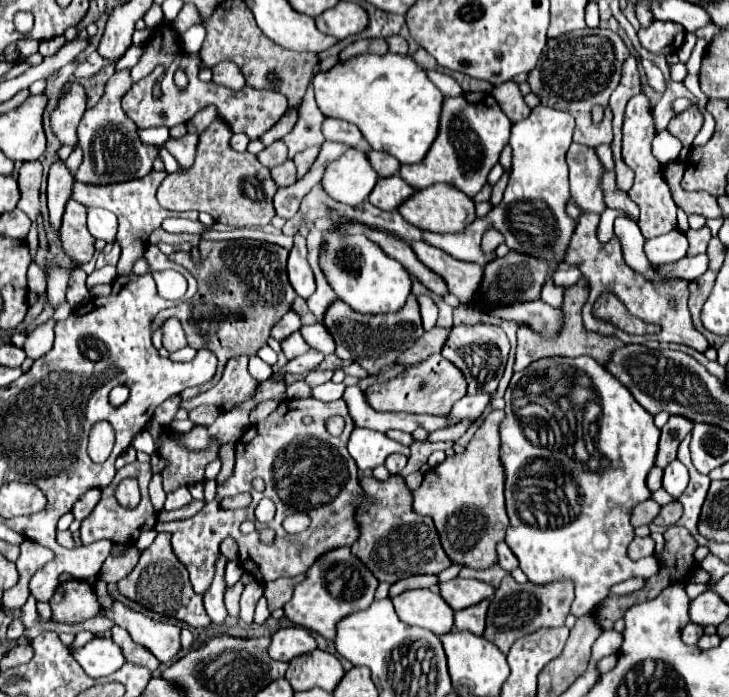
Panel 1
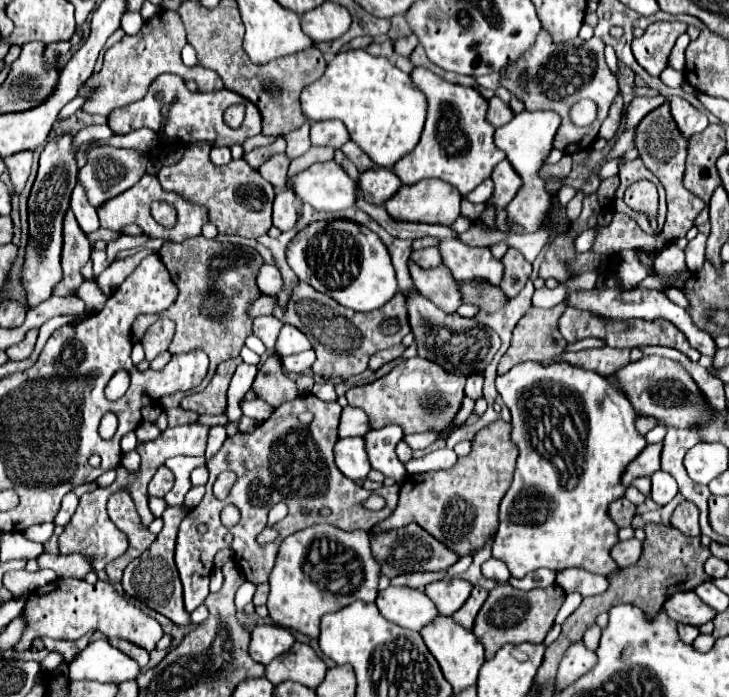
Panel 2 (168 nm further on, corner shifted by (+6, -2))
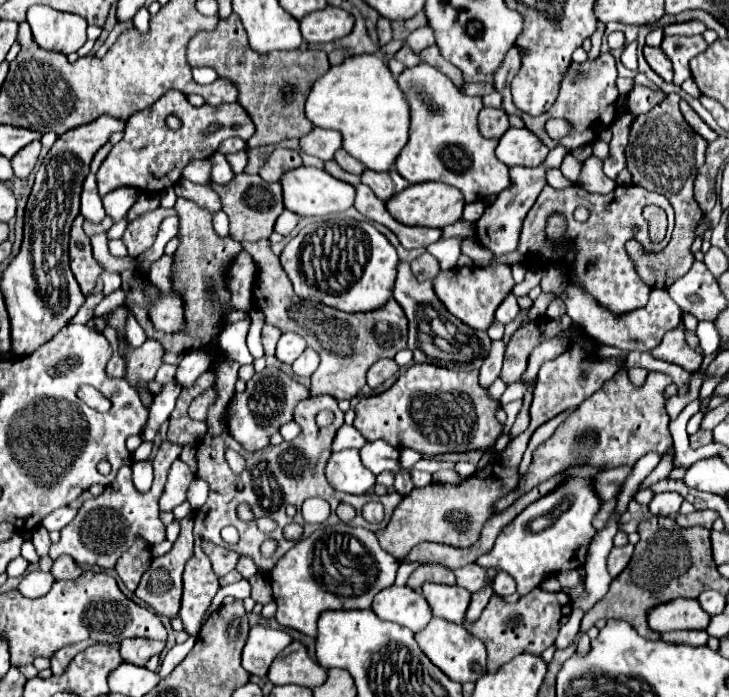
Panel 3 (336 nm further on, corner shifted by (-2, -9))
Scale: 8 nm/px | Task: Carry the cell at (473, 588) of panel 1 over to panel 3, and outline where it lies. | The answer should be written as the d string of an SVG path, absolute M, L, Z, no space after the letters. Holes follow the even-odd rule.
M422 584L422 594L430 604L434 616L444 618L454 624L464 622L466 608L470 604L470 592L460 586L442 586L442 584Z

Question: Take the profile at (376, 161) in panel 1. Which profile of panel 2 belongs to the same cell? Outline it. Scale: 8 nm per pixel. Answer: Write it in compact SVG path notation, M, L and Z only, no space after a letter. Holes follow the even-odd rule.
M348 141L346 145L342 145L340 147L342 151L344 151L344 155L358 167L358 171L360 173L364 173L364 171L368 171L368 169L372 169L374 167L374 163L372 163L372 159L354 143L354 141Z

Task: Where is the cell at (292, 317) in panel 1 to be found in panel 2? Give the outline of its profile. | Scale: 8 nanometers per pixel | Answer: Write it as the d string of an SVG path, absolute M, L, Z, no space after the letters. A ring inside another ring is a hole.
M260 315L254 319L254 335L258 339L262 339L262 343L268 347L268 351L274 349L276 345L276 337L282 329L282 321L278 317L272 317L272 315Z

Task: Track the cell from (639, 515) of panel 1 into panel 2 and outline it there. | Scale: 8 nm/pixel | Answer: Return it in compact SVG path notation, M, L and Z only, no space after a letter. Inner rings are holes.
M618 499L610 505L610 515L618 527L628 527L636 515L636 505L628 499Z

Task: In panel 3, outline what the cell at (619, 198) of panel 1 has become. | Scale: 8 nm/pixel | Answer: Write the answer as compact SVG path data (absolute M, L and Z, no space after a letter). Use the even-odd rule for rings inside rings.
M668 94L666 100L654 106L648 114L636 116L630 126L630 136L628 136L628 146L626 146L626 164L632 174L632 184L664 194L670 200L674 208L674 216L676 216L672 240L658 256L644 256L636 240L626 242L626 252L630 260L634 262L634 268L640 280L648 284L650 288L668 288L672 282L676 282L678 276L684 276L690 270L694 262L694 256L690 254L690 246L694 242L694 228L698 226L702 218L702 212L698 204L694 202L692 186L694 186L698 168L706 160L708 142L700 138L686 124L684 116L680 114L678 102L680 102L678 94Z

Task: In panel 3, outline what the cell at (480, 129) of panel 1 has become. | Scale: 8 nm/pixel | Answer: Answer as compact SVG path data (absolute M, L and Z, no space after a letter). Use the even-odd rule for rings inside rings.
M426 62L406 68L396 82L410 106L408 144L394 164L402 178L410 184L436 180L456 186L468 204L500 194L510 186L508 166L494 154L498 140L488 140L478 132L476 118L482 110L480 96L464 96L448 76Z

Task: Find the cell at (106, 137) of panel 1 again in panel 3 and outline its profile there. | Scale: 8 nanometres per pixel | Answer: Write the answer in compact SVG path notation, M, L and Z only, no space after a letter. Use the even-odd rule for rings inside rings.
M118 188L118 190L110 192L108 196L104 196L106 214L118 222L120 218L124 218L128 214L132 204L138 200L138 194L140 192L134 188Z

